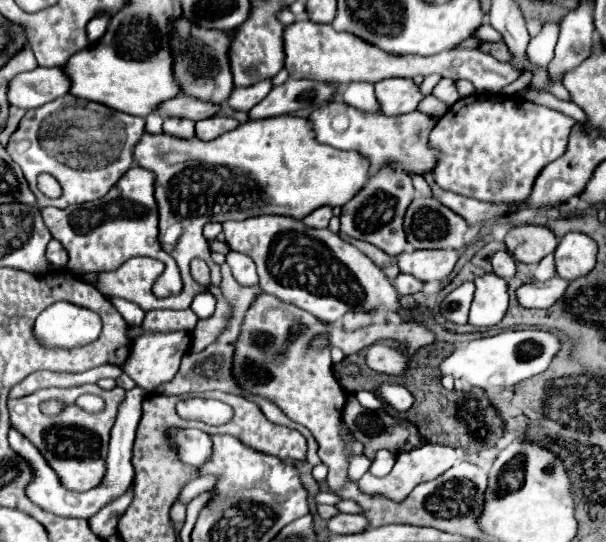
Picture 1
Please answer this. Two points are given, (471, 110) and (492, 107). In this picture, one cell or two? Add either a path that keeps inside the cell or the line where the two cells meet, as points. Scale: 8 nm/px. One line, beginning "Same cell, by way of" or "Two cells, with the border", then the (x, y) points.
Same cell, by way of (481, 109)

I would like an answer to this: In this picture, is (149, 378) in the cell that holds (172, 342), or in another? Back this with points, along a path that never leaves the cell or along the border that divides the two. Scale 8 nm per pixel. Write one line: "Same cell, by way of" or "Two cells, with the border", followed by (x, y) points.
Same cell, by way of (155, 346)

